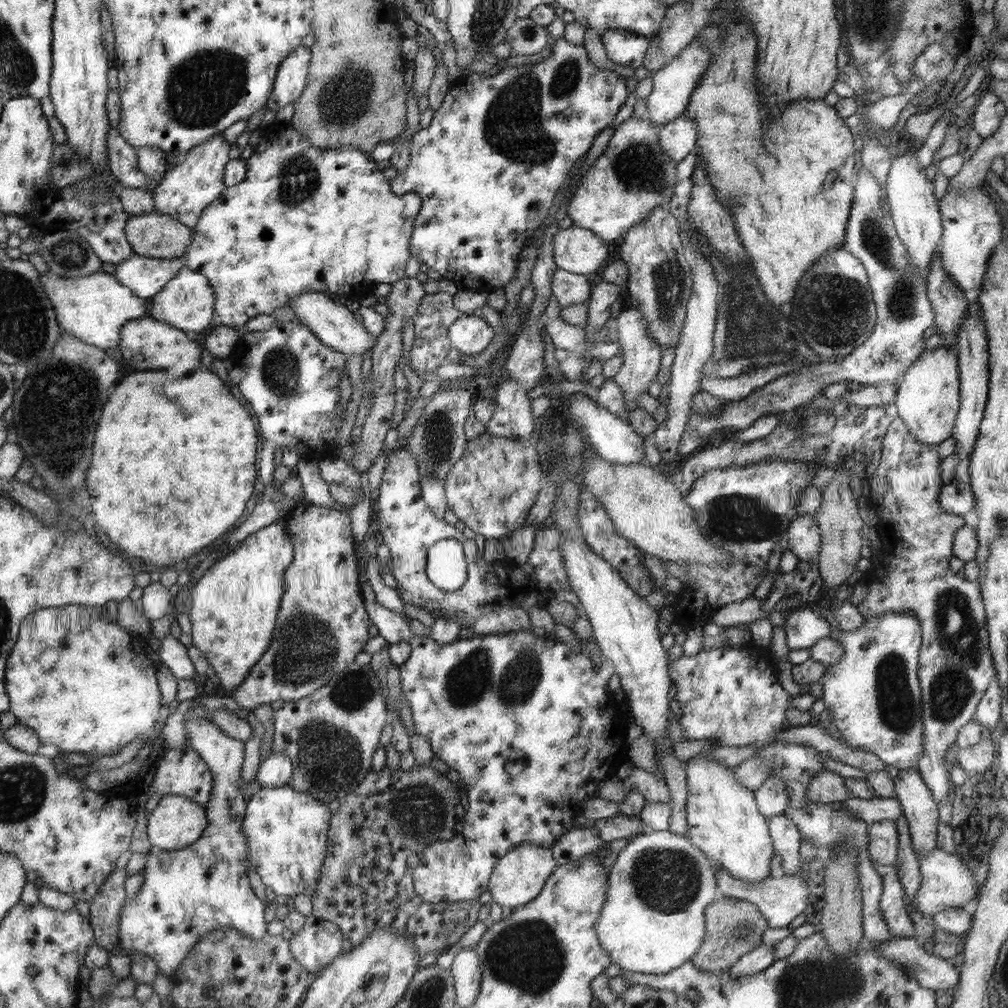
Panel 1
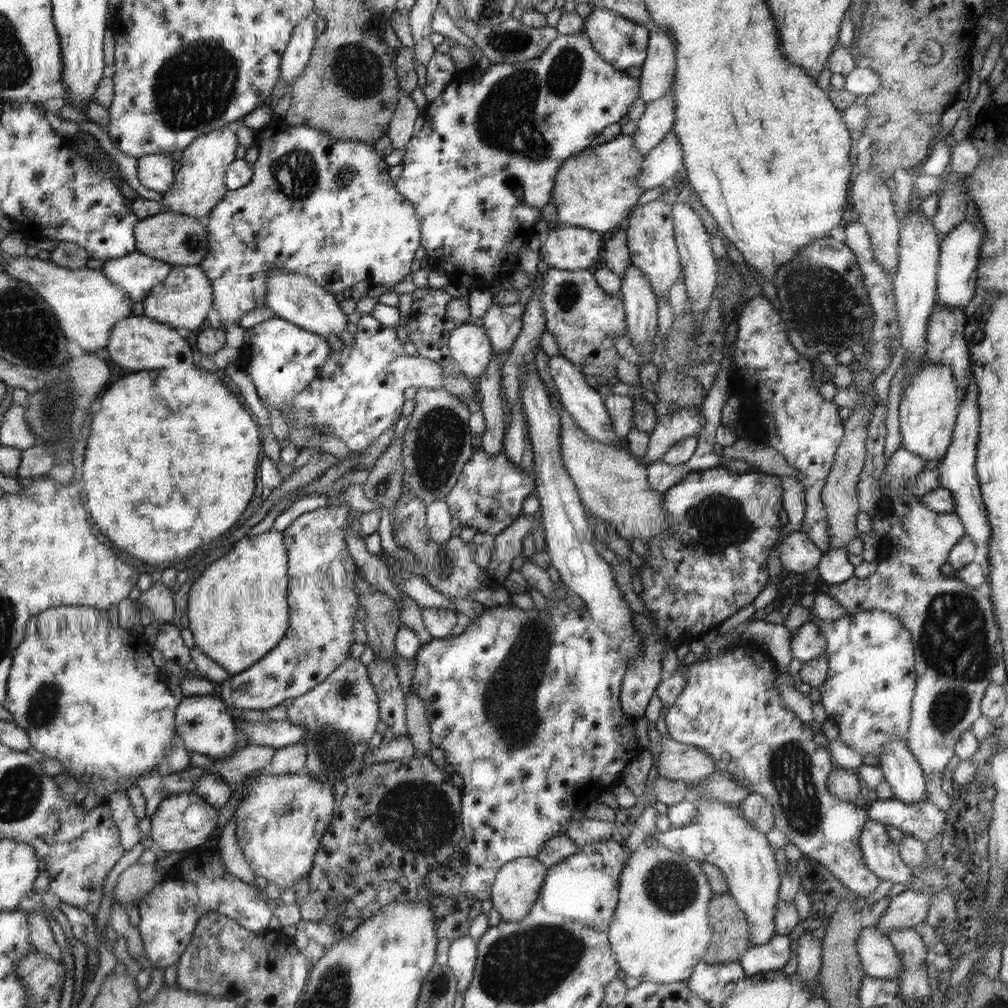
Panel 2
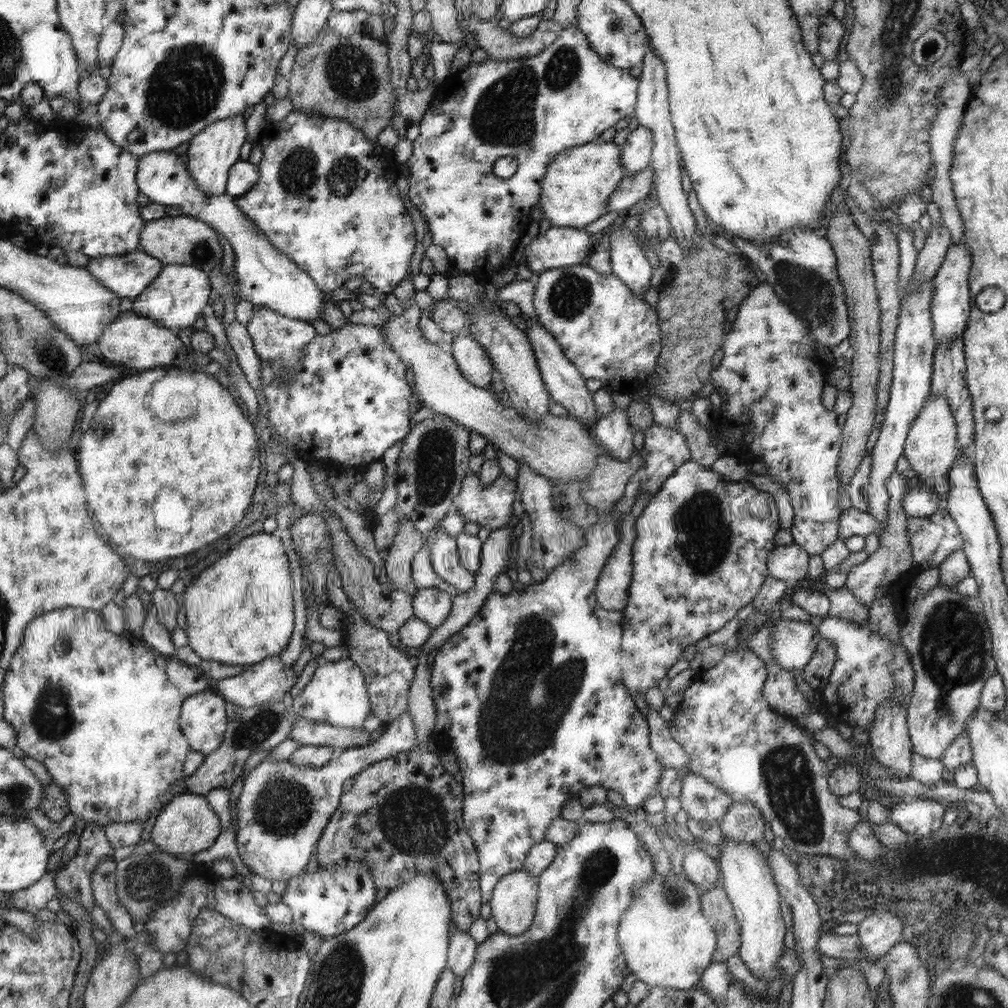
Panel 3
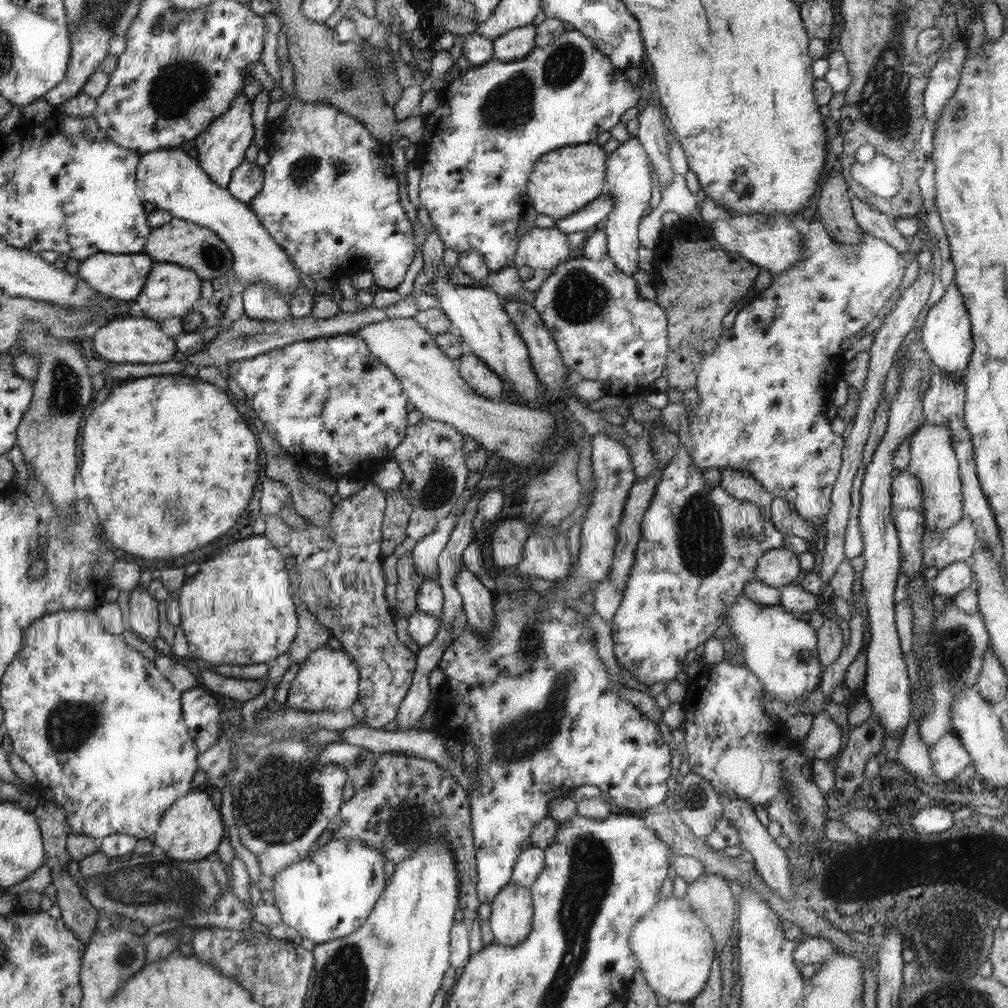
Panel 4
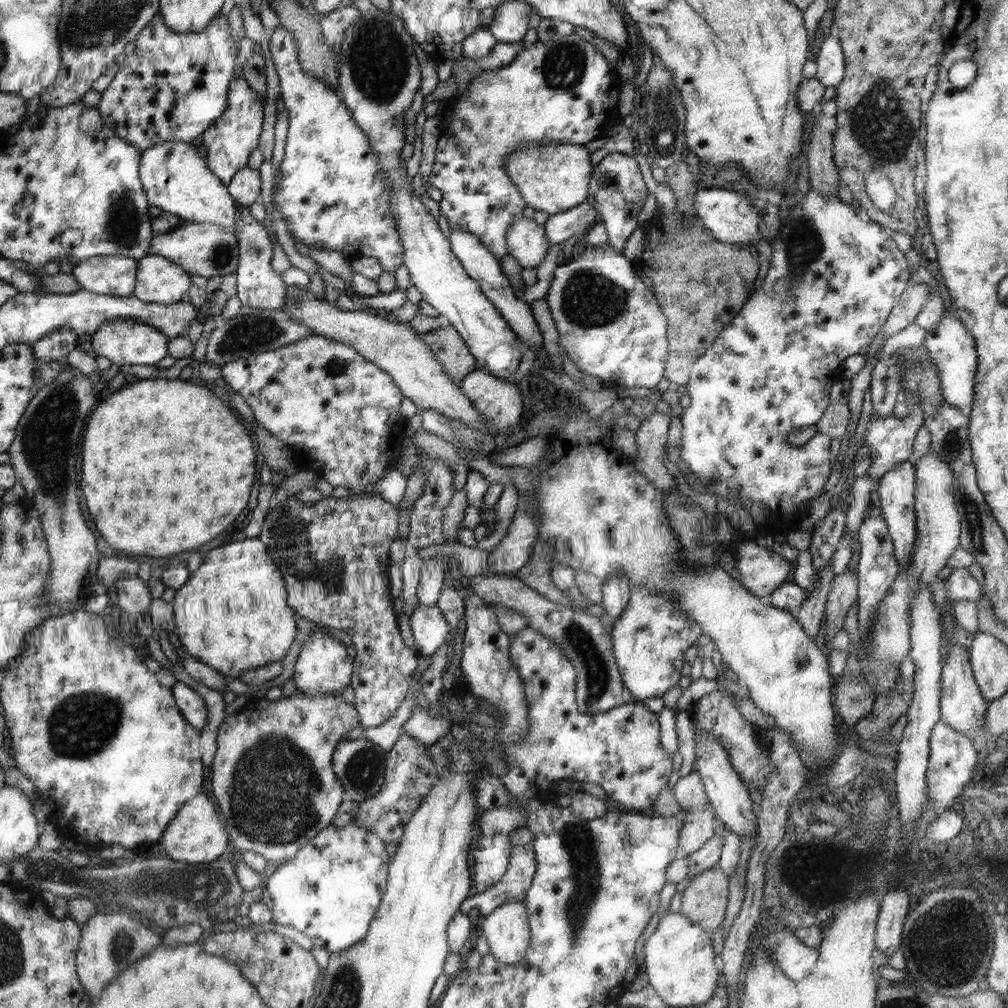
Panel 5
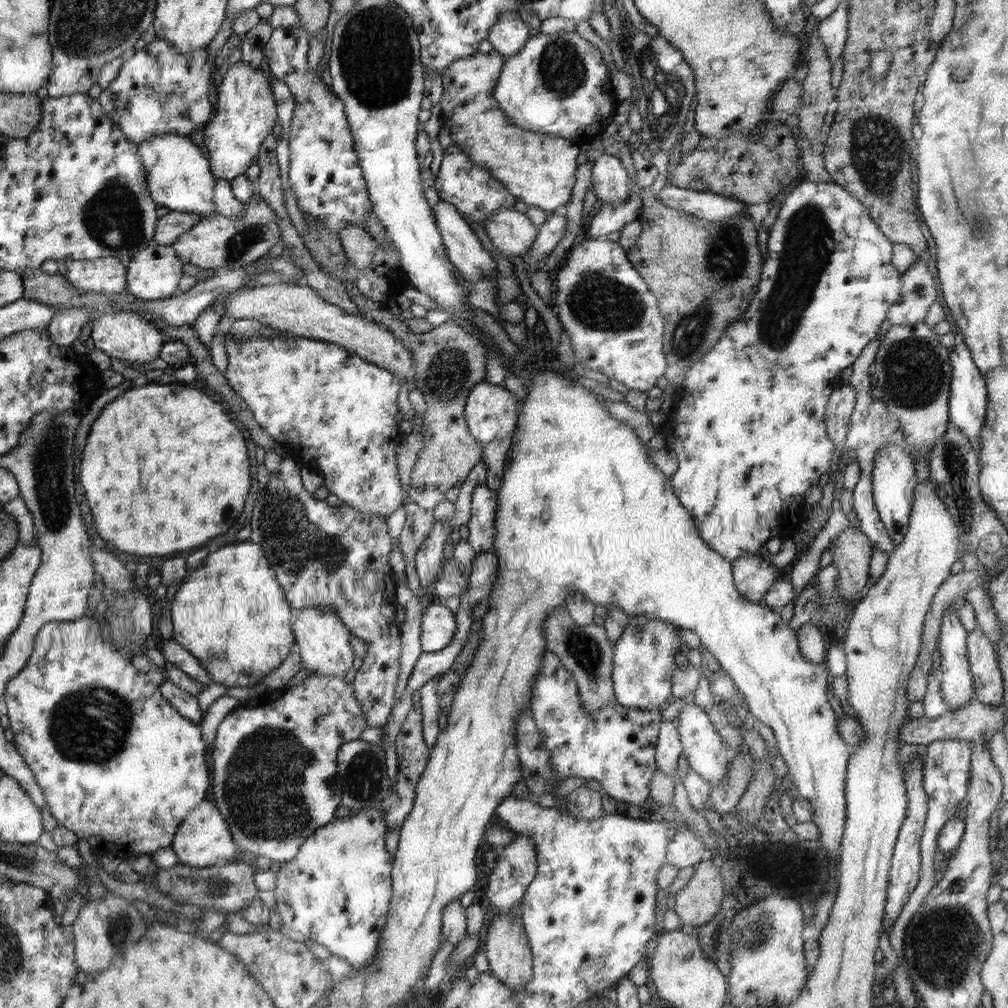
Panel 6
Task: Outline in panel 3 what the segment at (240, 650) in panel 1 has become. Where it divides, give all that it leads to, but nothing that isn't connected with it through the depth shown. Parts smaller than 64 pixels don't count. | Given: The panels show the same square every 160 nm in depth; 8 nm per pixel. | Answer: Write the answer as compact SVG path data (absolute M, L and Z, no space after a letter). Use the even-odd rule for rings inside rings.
M260 531L255 535L248 535L244 540L240 540L232 550L228 550L228 554L224 556L224 560L220 558L218 562L214 562L212 566L208 566L202 574L200 572L190 580L184 590L181 597L181 602L186 608L186 631L190 648L196 652L200 658L204 660L213 660L221 662L222 664L230 666L249 666L256 665L257 662L264 661L268 657L280 655L280 652L284 651L288 642L290 642L290 636L292 636L292 630L294 630L294 602L292 602L292 580L290 580L290 560L284 552L284 546L280 542L280 536L272 536L272 533Z

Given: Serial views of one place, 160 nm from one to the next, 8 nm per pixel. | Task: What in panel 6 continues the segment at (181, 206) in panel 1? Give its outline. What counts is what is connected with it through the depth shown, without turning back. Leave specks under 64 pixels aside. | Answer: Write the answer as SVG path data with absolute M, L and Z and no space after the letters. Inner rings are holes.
M244 61L232 65L219 87L214 119L204 128L203 146L210 153L210 166L217 178L232 180L244 175L250 162L256 163L262 142L276 124L276 100L268 73L252 68Z

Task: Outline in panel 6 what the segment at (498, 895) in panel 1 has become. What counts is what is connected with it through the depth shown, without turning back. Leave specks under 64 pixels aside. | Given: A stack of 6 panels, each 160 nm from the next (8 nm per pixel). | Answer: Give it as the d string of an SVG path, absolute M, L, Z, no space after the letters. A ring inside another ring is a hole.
M498 913L488 926L486 936L486 954L489 970L506 983L507 987L523 989L533 977L533 950L526 938L525 930L520 919L513 919L508 913Z

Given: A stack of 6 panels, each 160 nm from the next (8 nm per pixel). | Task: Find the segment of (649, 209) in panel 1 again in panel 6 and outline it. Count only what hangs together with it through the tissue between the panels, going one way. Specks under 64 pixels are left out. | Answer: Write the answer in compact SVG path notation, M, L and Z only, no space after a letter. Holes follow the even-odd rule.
M494 50L488 54L474 53L450 64L448 69L441 74L443 80L443 96L440 101L441 120L448 122L453 142L459 144L471 161L481 167L486 167L513 195L527 205L536 206L545 211L554 211L570 202L572 186L576 182L576 168L578 168L576 158L578 158L579 143L552 134L522 130L512 124L493 97L493 90L500 80L504 64L503 54Z

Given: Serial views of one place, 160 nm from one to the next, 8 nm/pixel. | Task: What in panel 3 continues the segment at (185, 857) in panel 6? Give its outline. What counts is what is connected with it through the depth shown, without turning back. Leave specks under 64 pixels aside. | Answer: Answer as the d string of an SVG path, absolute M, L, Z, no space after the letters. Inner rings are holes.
M178 792L160 810L154 826L150 828L150 841L164 853L192 858L200 851L209 849L216 842L216 838L219 838L221 820L216 813L204 796Z

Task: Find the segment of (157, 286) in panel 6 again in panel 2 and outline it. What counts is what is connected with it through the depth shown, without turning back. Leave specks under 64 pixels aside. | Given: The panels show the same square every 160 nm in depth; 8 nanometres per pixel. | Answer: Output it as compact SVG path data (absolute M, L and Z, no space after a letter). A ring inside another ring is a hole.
M199 265L173 267L174 274L170 274L170 282L162 282L158 285L158 290L150 294L150 298L142 300L143 314L174 329L197 331L204 324L206 314L212 306L213 283L208 280L208 275Z

